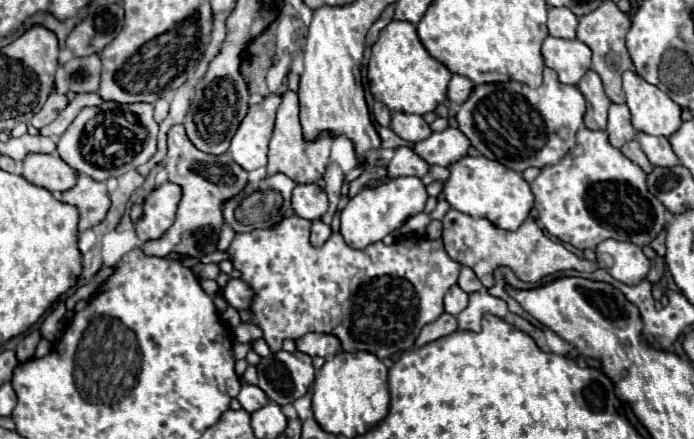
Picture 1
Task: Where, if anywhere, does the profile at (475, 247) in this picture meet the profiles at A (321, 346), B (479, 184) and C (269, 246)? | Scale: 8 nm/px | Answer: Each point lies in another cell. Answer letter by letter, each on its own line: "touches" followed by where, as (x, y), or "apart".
A: apart
B: touches (490, 220)
C: touches (448, 254)

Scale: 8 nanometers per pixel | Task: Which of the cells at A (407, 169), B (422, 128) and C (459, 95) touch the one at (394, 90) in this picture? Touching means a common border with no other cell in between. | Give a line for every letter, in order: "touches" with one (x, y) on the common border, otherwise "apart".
A: apart
B: touches (407, 113)
C: touches (447, 89)

